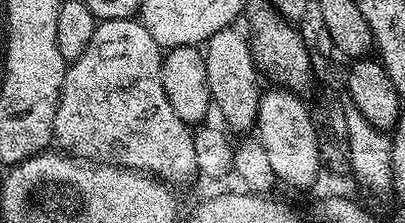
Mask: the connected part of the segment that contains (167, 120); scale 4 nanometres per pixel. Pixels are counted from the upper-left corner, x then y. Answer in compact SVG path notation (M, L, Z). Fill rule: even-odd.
M139 19L99 21L82 58L67 65L52 127L55 143L65 153L82 160L147 172L172 186L195 177L193 129L174 114L174 106L170 106L170 98L166 98L166 90L162 90L161 59L160 44L150 38L150 30L146 30Z

